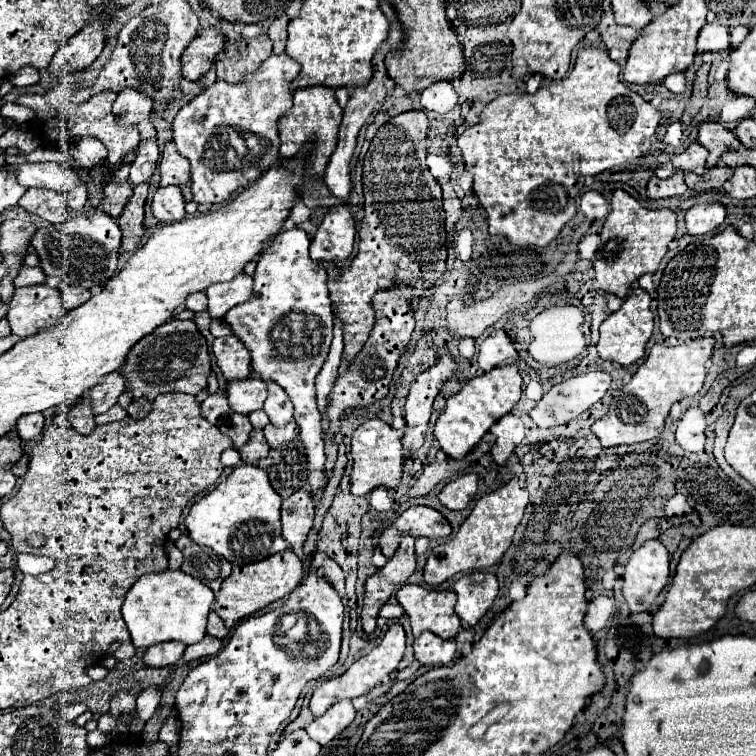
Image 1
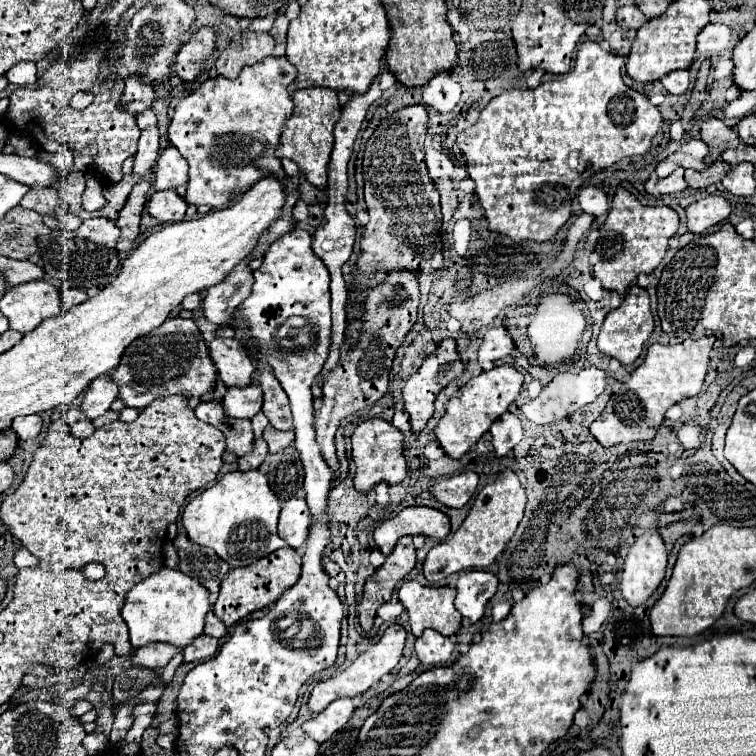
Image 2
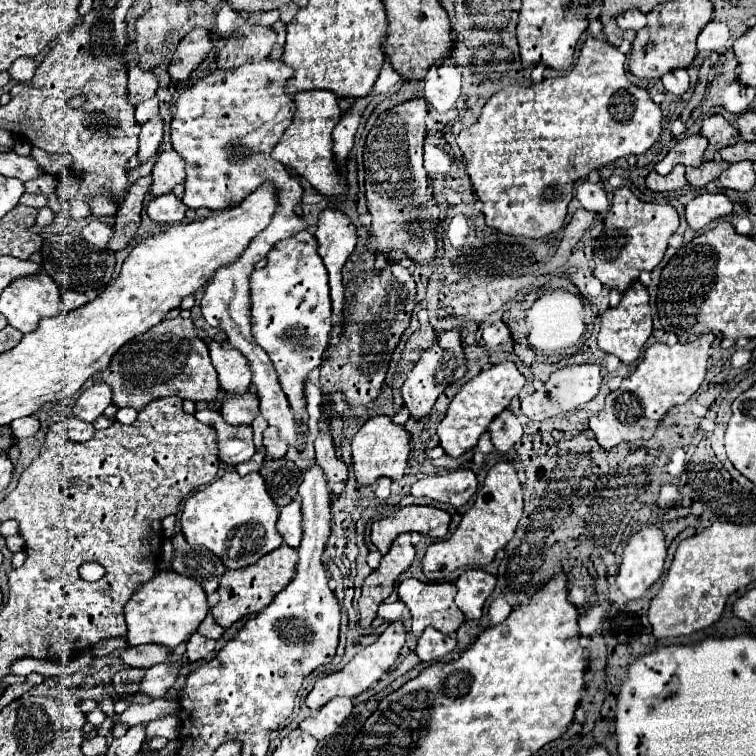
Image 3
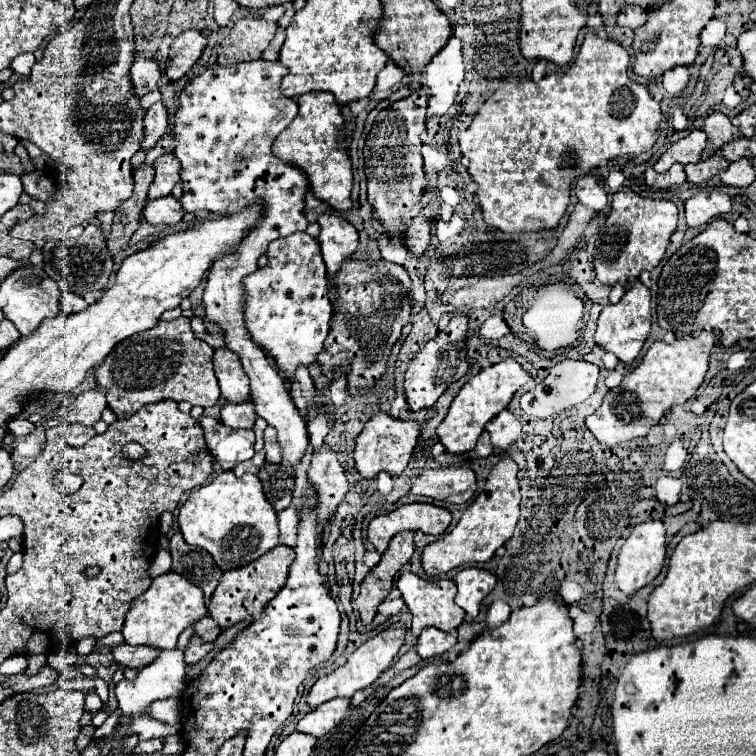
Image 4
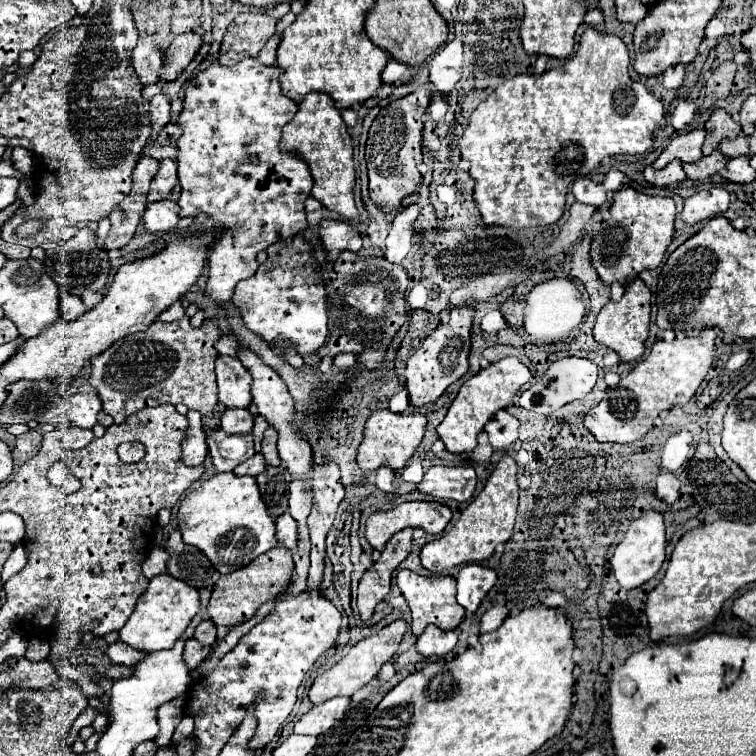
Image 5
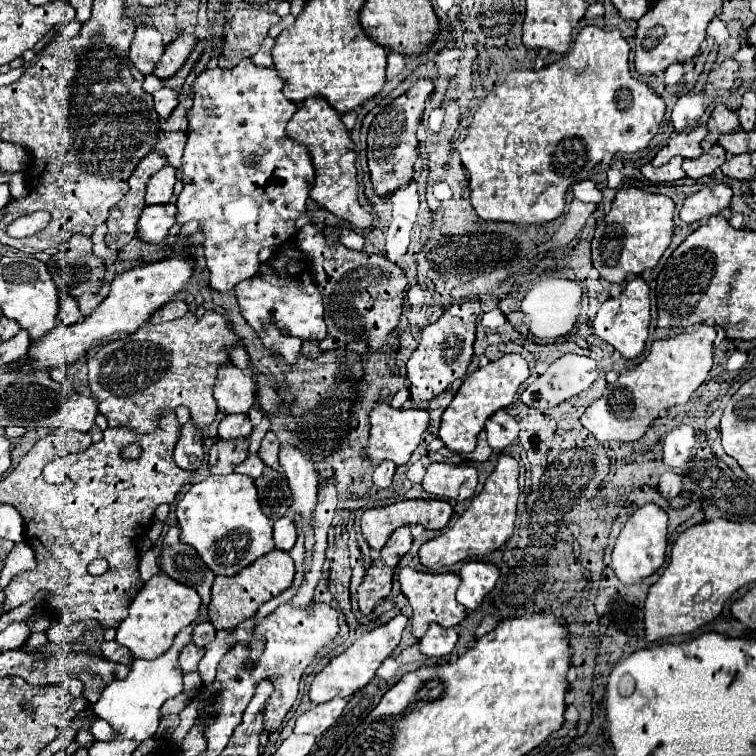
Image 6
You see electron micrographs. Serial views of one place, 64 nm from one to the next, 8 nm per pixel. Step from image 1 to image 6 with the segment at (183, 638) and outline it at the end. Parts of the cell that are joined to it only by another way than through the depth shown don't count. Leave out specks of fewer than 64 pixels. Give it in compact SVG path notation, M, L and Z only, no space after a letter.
M160 572L142 586L128 606L128 616L116 628L116 642L126 646L134 658L158 658L172 646L176 632L180 632L188 622L196 620L200 604L202 600L194 588L176 584L176 580Z

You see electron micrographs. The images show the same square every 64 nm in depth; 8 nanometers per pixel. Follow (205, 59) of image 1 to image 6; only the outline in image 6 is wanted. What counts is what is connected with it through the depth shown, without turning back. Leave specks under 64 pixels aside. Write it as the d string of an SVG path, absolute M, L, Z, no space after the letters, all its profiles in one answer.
M180 34L174 42L166 44L164 54L162 54L160 62L154 68L154 76L158 76L158 78L174 76L178 72L178 68L190 56L194 46L196 46L196 36L194 34Z

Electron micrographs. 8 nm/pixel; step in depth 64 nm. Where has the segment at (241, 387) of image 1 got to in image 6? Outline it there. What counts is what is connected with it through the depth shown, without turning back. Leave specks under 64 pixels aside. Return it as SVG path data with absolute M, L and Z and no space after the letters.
M226 416L218 426L218 438L220 440L244 440L250 436L252 426L248 416Z

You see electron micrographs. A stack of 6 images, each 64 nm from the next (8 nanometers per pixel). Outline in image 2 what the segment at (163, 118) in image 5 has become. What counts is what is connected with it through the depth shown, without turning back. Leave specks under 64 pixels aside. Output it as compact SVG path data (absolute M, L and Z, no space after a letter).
M158 126L142 130L140 140L138 140L138 152L134 156L134 172L136 174L148 174L152 170L152 166L156 164L156 160L158 160L158 140L160 140Z

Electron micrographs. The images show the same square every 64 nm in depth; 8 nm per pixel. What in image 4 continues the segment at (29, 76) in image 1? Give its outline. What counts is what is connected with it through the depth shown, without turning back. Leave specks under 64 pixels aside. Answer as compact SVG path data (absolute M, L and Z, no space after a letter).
M24 52L24 54L20 54L20 56L14 58L14 62L10 64L10 68L12 68L16 74L20 74L20 76L28 76L28 72L30 72L30 68L32 68L34 62L36 62L34 54L32 54L32 52Z

